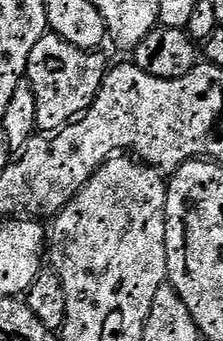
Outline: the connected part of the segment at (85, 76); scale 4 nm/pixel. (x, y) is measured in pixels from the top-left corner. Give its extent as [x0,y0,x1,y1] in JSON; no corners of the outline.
[28,33,109,129]

